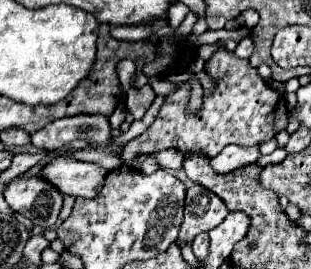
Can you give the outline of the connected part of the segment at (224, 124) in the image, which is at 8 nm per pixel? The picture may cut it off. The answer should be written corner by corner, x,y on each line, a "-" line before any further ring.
220,48
206,62
204,72
216,78
216,88
210,96
204,94
202,108
198,110
198,114
194,116
194,114
188,114
186,110
192,84
190,82
178,84
176,90
166,96
152,126
122,148
120,156
124,162
132,162
140,154
154,154
166,148
176,148
182,154
192,152
192,154
204,154
208,158
214,158
216,154
220,154
220,150
226,144
258,146
262,142
272,140
278,132
286,130
288,108
286,108
284,94
270,88
260,78
258,70
250,66
248,60
236,58
226,48

